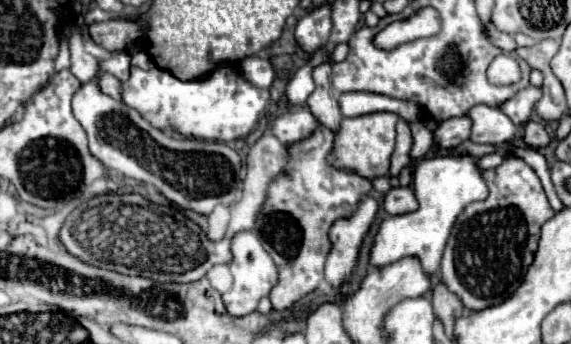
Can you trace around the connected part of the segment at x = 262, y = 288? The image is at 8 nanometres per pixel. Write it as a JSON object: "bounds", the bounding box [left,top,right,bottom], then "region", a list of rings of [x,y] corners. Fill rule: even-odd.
{"bounds":[222,231,278,317],"region":[[[242,231],[232,239],[232,253],[234,253],[234,259],[230,263],[230,273],[234,279],[234,287],[232,291],[222,295],[222,301],[230,315],[244,317],[258,309],[258,303],[262,297],[270,295],[270,289],[278,283],[278,271],[272,257],[262,249],[262,243],[258,241],[258,237],[254,237],[254,233],[250,231]]]}

